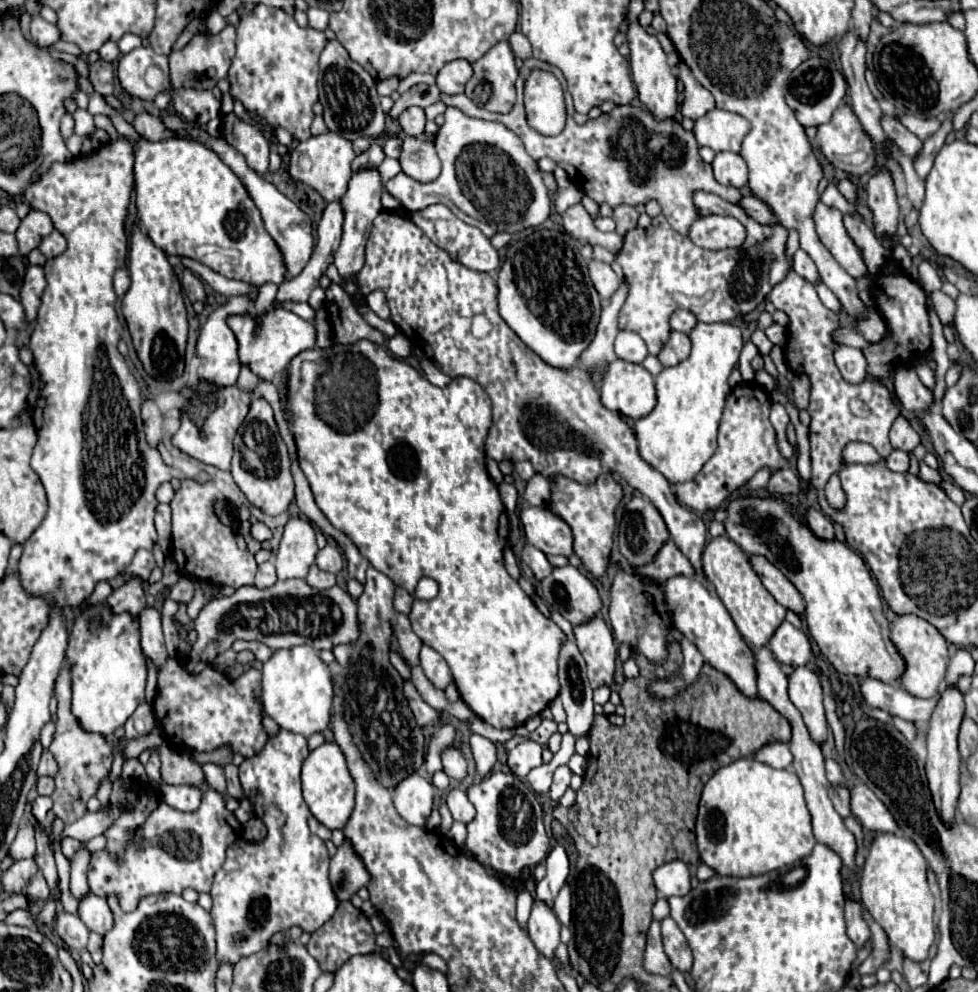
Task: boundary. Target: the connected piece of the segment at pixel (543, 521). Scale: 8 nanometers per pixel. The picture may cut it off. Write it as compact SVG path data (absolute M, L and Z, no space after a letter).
M525 506L521 512L521 522L525 528L527 540L543 550L543 554L561 554L561 556L571 556L573 554L573 532L559 518L553 514L549 508L541 506Z

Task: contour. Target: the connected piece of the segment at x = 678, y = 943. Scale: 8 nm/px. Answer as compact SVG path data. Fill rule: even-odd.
M667 916L661 922L661 932L663 932L663 944L665 944L665 954L669 956L673 968L681 970L681 972L689 972L693 966L693 954L691 948L683 936L683 932L679 930L677 922Z

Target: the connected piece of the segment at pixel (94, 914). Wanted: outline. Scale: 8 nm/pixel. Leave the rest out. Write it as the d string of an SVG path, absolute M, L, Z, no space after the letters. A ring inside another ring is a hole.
M87 894L79 902L79 918L85 922L85 926L91 932L97 932L101 936L107 930L111 930L111 926L113 926L113 914L107 906L107 900L99 898L95 894Z

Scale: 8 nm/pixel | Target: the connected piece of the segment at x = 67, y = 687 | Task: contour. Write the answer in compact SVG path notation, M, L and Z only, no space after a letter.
M65 664L55 680L55 698L59 702L57 706L57 730L53 734L53 742L49 746L49 752L55 756L55 762L59 766L55 776L55 792L53 792L53 812L57 818L61 818L65 824L71 824L79 820L87 808L87 800L97 792L101 780L105 780L111 772L113 764L113 750L105 742L101 734L89 734L85 732L77 718L71 714L71 674L69 664Z

